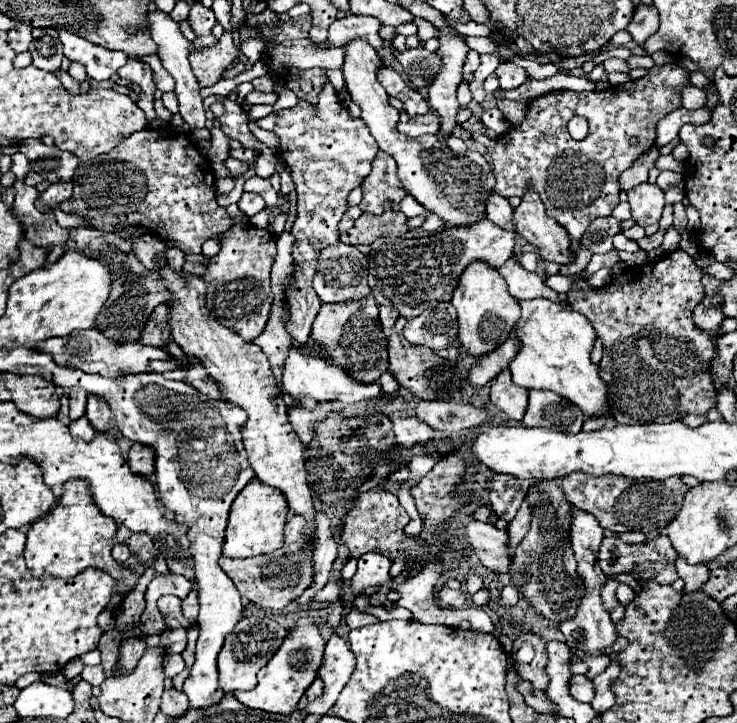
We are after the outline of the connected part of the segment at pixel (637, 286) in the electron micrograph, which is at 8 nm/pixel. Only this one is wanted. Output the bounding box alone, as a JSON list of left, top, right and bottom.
[567,249,717,425]

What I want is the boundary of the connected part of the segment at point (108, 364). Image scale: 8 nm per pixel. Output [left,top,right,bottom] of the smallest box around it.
[33,329,169,377]

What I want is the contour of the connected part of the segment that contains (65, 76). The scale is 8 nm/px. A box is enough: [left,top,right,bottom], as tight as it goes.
[57,71,79,93]

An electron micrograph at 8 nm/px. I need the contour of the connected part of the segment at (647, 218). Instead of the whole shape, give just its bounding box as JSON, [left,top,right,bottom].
[627,183,665,227]

